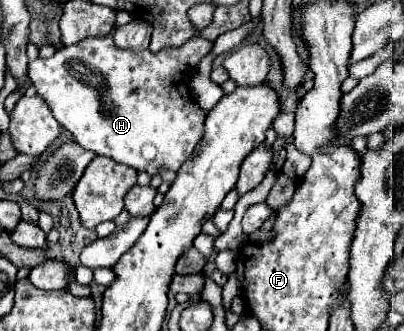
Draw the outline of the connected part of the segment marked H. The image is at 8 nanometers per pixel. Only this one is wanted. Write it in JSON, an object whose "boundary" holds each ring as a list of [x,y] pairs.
{"boundary":[[[112,36],[104,38],[84,38],[78,44],[62,46],[52,58],[36,58],[28,64],[28,76],[36,86],[38,96],[50,106],[52,116],[72,132],[74,140],[90,152],[108,156],[114,162],[132,166],[138,172],[148,172],[150,176],[162,170],[176,172],[192,154],[196,144],[204,136],[206,112],[188,94],[190,74],[198,68],[200,60],[212,50],[212,42],[206,38],[190,38],[180,48],[166,48],[158,54],[150,50],[134,52],[118,48]]]}

